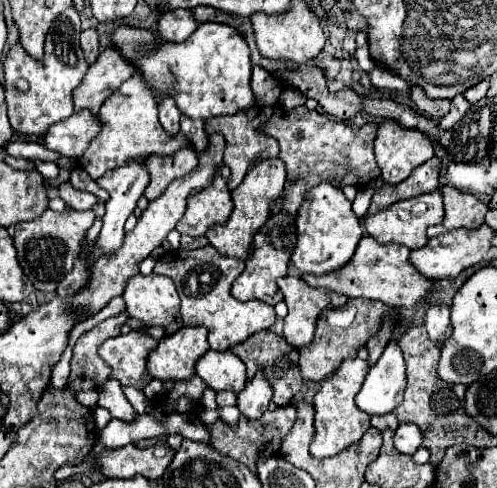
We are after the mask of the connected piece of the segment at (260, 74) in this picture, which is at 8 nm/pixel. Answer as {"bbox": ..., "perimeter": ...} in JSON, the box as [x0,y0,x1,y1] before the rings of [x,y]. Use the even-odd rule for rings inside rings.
{"bbox":[251,65,281,105],"perimeter":[[[253,65],[253,75],[251,75],[251,89],[257,101],[273,105],[279,101],[281,95],[281,85],[277,83],[277,79],[271,77],[271,73],[267,73],[263,67]]]}

